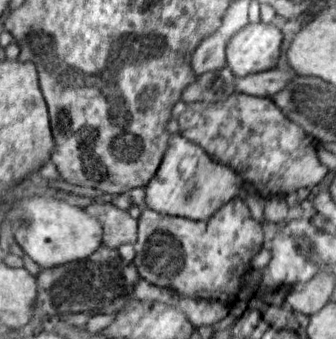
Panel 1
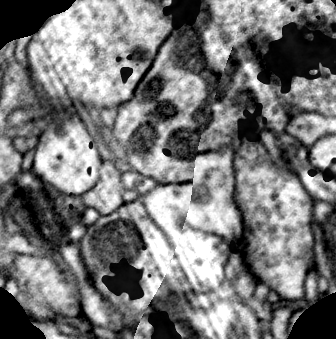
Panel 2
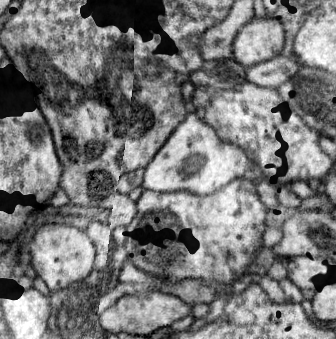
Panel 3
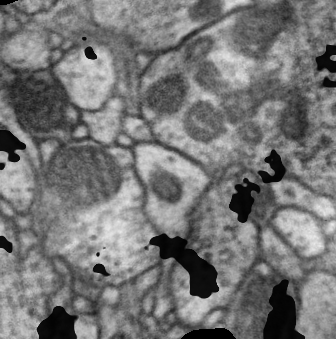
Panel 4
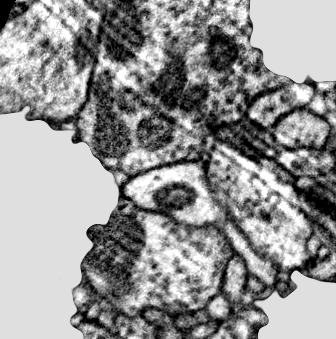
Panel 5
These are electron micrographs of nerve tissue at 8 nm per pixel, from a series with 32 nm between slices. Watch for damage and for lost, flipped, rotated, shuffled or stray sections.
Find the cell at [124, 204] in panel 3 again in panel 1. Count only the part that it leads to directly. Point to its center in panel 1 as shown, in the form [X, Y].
[121, 226]

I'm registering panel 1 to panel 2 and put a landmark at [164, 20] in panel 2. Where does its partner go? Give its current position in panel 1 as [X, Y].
[23, 68]

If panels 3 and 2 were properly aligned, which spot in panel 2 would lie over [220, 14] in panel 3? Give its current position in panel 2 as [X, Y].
[334, 111]

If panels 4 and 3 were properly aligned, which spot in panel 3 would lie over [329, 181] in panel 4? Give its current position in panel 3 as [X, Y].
[216, 0]

